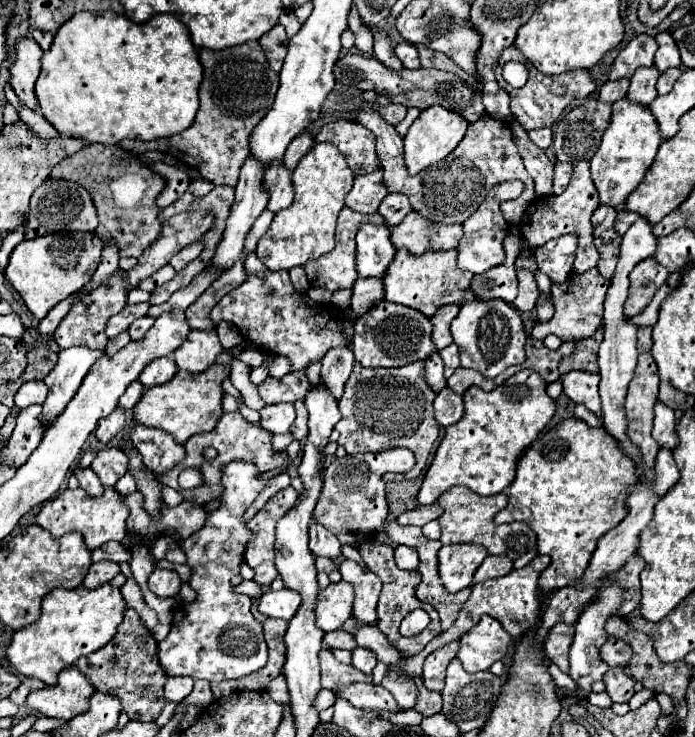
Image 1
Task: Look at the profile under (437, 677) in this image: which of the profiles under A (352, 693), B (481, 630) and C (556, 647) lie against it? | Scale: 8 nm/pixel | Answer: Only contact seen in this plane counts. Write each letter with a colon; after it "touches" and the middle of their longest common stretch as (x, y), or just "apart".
A: apart
B: touches (459, 647)
C: apart

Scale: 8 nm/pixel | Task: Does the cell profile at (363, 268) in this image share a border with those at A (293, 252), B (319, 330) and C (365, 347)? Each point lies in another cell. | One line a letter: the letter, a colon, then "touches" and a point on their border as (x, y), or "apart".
A: apart
B: apart
C: apart

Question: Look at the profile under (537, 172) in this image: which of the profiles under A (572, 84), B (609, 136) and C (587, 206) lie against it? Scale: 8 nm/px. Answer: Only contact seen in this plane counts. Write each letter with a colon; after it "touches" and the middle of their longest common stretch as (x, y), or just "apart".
A: touches (521, 126)
B: apart
C: touches (543, 197)

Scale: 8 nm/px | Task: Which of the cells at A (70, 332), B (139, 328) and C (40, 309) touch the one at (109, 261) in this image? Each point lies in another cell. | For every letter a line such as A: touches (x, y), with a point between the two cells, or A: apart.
A: touches (101, 283)
B: apart
C: touches (96, 268)

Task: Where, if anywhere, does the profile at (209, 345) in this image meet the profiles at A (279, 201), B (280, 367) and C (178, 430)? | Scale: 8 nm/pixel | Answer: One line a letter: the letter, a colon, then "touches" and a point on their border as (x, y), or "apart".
A: apart
B: apart
C: touches (195, 373)

